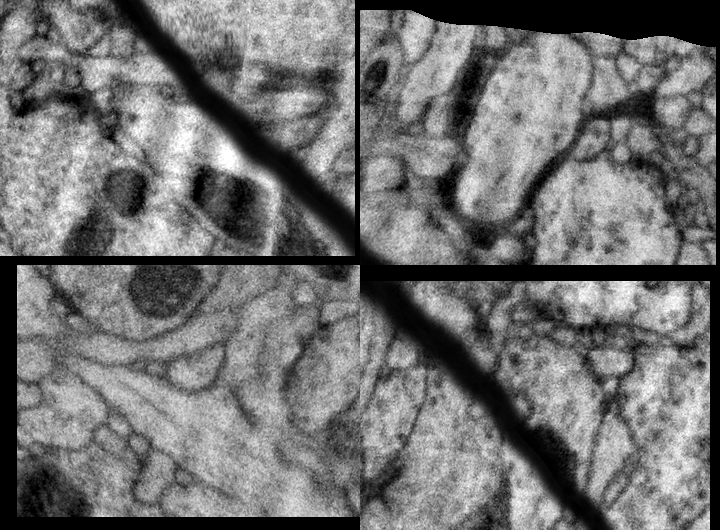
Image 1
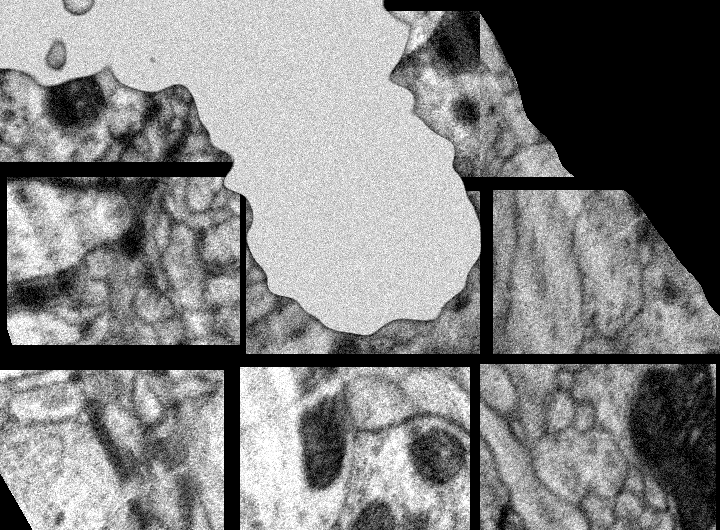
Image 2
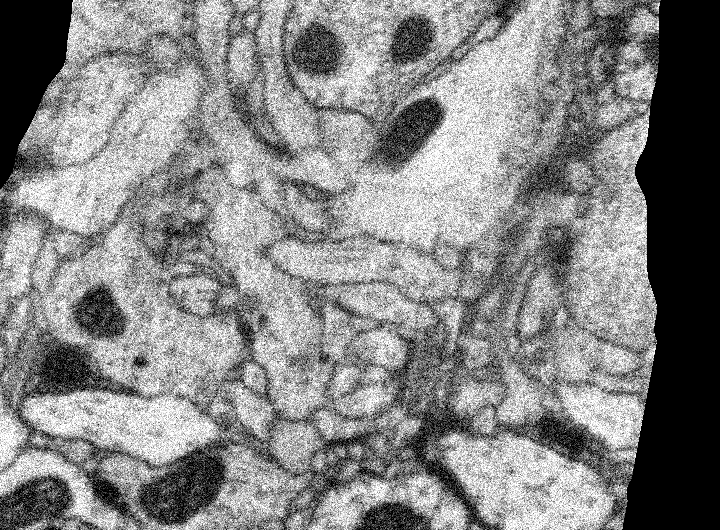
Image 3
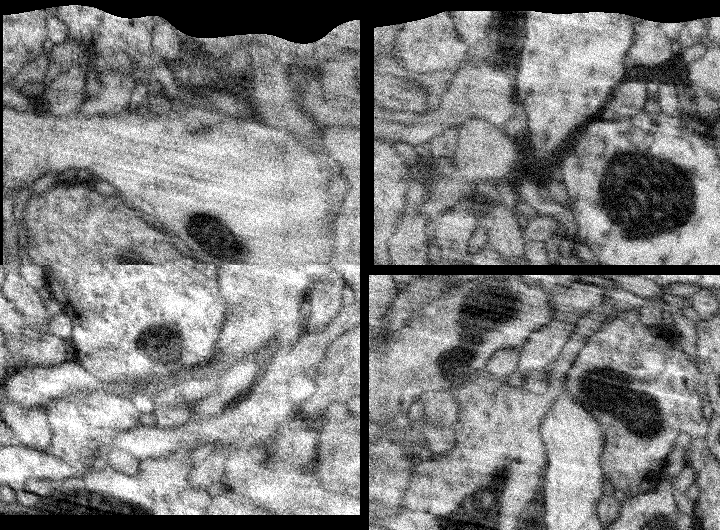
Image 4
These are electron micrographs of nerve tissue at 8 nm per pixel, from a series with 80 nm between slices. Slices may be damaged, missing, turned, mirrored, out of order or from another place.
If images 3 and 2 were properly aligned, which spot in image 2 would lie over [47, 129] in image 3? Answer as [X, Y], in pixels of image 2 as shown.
[623, 222]

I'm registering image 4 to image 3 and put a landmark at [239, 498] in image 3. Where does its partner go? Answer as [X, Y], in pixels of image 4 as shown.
[627, 349]

